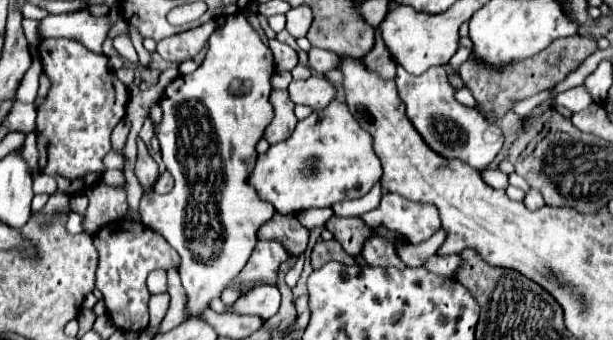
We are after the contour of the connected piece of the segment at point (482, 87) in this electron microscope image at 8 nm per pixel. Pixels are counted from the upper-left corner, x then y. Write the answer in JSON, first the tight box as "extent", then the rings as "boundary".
{"extent":[459,36,597,118],"boundary":[[[585,36],[561,38],[553,42],[553,46],[547,46],[545,50],[541,50],[541,54],[535,54],[533,58],[525,58],[521,62],[511,62],[509,66],[503,66],[499,72],[489,70],[489,66],[481,66],[477,58],[469,58],[459,66],[459,76],[465,82],[465,86],[471,90],[475,100],[479,100],[479,104],[487,112],[493,112],[497,118],[501,118],[505,112],[511,110],[515,100],[533,96],[543,90],[551,90],[595,50],[597,46],[595,46],[595,40],[591,38],[585,38]]]}

